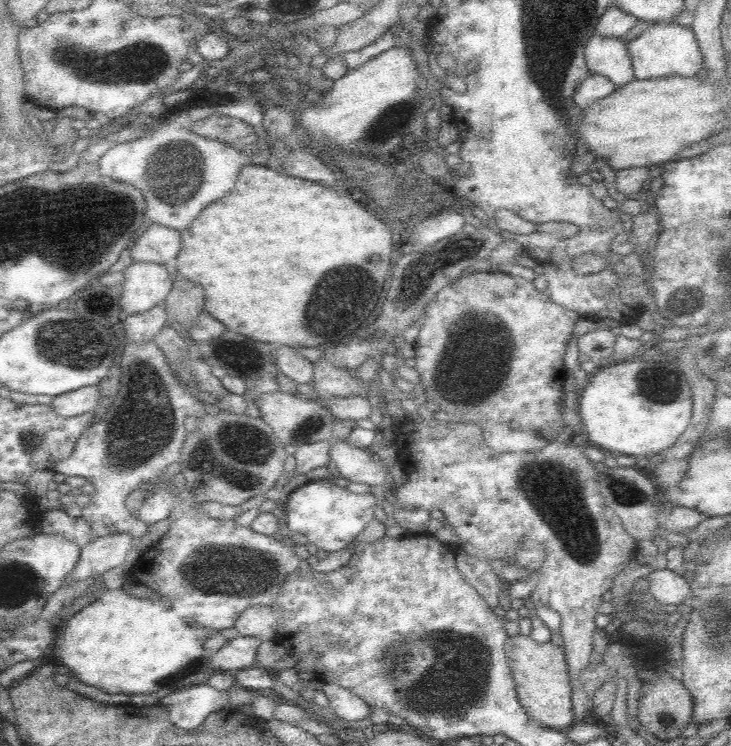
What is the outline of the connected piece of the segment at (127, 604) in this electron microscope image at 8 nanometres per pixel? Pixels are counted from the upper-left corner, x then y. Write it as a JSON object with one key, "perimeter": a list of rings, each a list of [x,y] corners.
{"perimeter":[[[124,586],[124,592],[122,590],[116,590],[116,592],[106,592],[102,598],[98,598],[86,606],[83,610],[80,610],[78,613],[73,614],[71,617],[67,618],[62,622],[64,630],[62,634],[58,634],[59,649],[58,655],[60,656],[60,663],[65,666],[66,670],[70,671],[75,677],[84,682],[84,684],[95,686],[100,690],[104,690],[110,694],[148,694],[148,692],[162,692],[168,688],[174,688],[174,684],[178,684],[178,687],[182,688],[183,686],[200,684],[204,683],[205,680],[212,674],[212,665],[210,662],[211,652],[204,649],[202,642],[196,636],[196,629],[194,625],[187,621],[187,624],[184,624],[182,617],[178,614],[174,614],[172,608],[166,608],[162,602],[150,602],[150,600],[142,600],[142,598],[136,598],[132,595],[126,593],[126,586]]]}

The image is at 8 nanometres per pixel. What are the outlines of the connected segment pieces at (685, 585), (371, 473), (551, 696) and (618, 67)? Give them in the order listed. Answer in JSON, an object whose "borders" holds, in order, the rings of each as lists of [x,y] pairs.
{"borders":[[[[655,569],[646,576],[649,588],[648,592],[657,600],[657,604],[662,604],[668,608],[680,608],[685,606],[691,596],[691,585],[683,577],[681,571],[665,569],[662,572]]],[[[348,439],[332,443],[330,452],[330,468],[340,472],[340,476],[349,482],[362,482],[370,487],[380,486],[384,482],[387,470],[374,462],[364,449],[352,445]]],[[[516,632],[515,635],[508,635],[505,640],[505,655],[516,685],[515,691],[519,703],[531,720],[536,720],[540,726],[558,730],[575,722],[571,697],[573,688],[570,684],[570,673],[568,672],[568,663],[563,646],[553,644],[551,641],[539,643],[532,639],[530,635],[524,636]]],[[[594,33],[586,41],[584,56],[591,74],[605,76],[617,87],[621,87],[634,78],[627,44],[621,38]]]]}

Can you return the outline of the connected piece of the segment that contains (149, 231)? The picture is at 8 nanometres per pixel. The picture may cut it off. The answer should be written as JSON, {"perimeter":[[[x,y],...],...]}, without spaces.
{"perimeter":[[[152,223],[143,229],[138,240],[130,248],[129,262],[152,262],[154,264],[167,264],[168,260],[176,258],[180,250],[180,231]]]}

